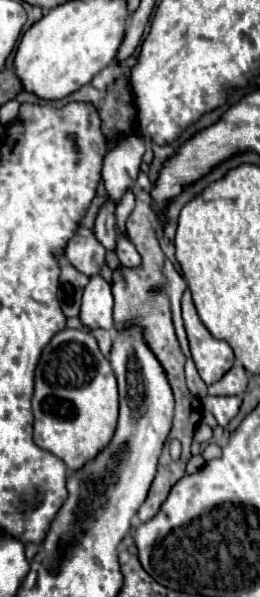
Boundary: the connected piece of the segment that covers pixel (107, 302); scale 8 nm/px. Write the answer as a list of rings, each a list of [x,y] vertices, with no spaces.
[[[95,274],[89,280],[89,284],[85,286],[79,318],[91,330],[95,330],[95,328],[111,330],[115,326],[113,324],[113,294],[111,294],[111,284],[101,274]]]

